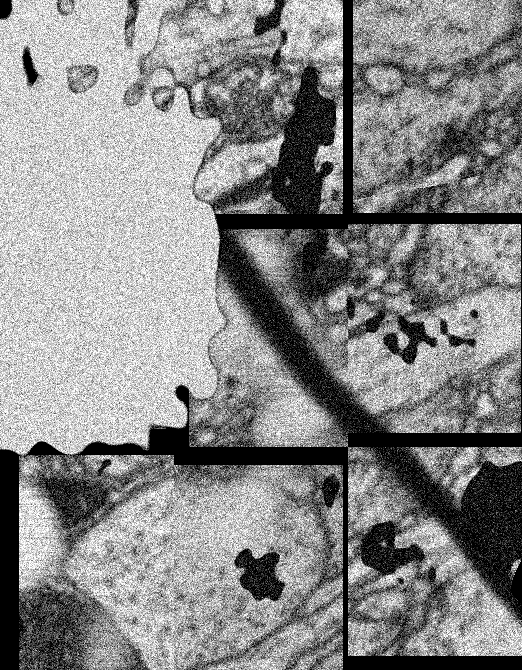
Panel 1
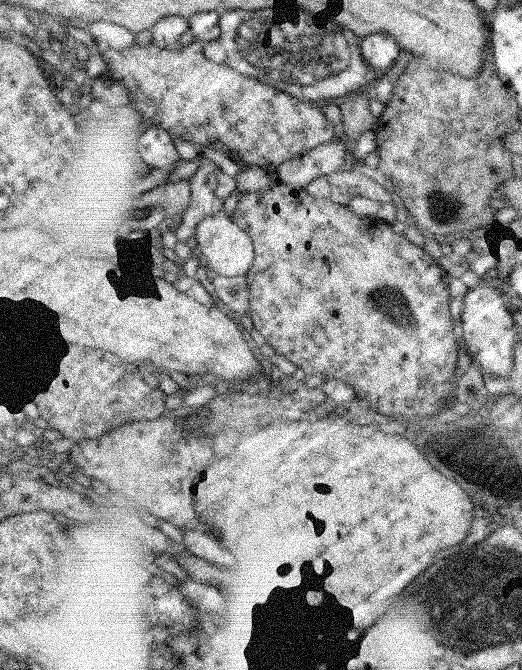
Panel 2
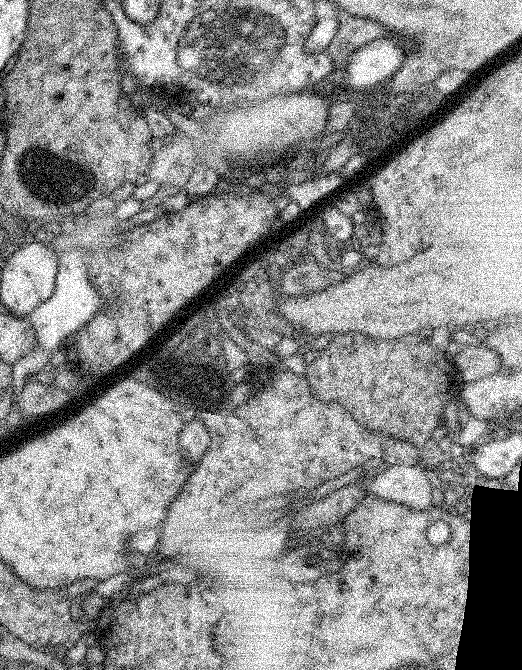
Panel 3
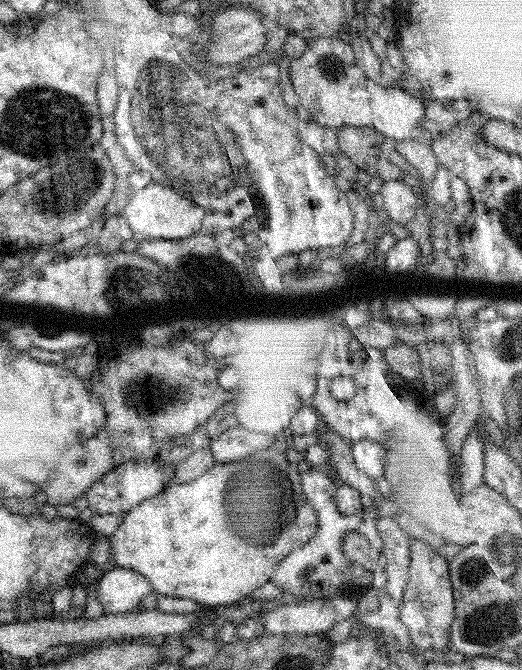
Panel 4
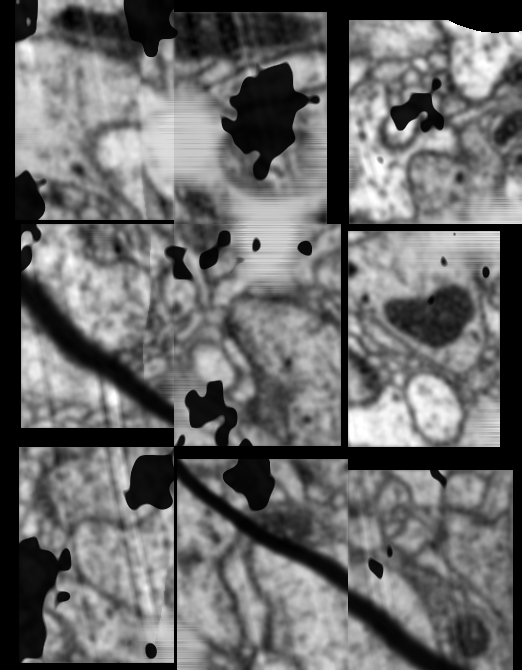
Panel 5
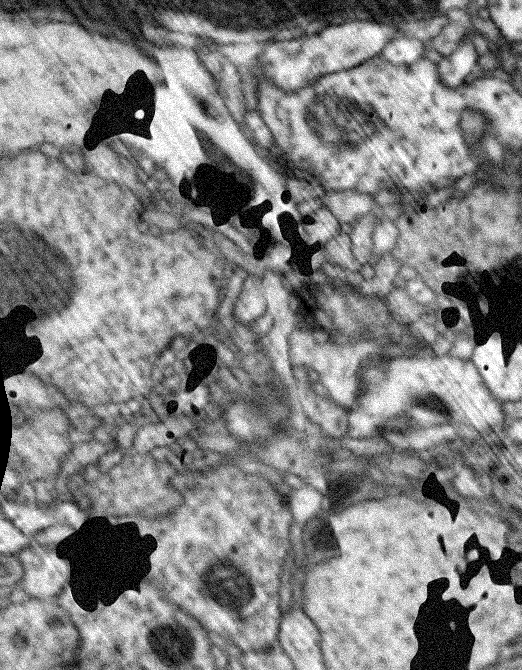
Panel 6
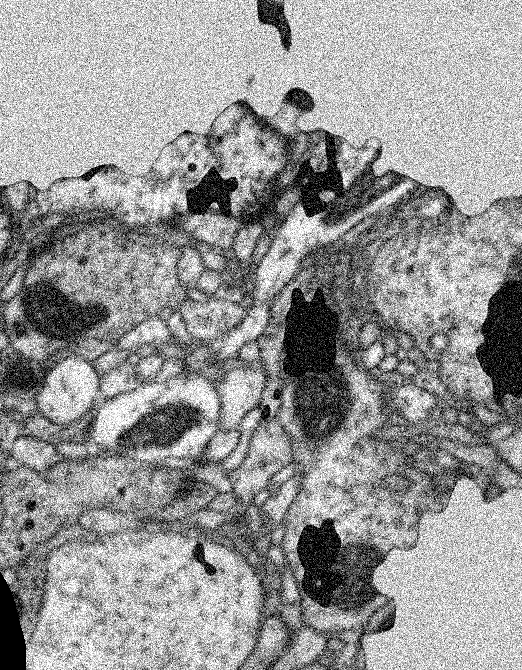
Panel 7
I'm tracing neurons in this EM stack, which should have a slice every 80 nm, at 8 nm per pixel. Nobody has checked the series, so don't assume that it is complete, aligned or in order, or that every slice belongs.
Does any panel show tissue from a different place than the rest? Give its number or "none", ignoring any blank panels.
4

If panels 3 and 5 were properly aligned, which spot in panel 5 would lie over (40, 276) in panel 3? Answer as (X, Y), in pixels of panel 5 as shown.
(424, 413)

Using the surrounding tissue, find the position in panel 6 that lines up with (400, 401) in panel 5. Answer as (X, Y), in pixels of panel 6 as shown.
(471, 367)

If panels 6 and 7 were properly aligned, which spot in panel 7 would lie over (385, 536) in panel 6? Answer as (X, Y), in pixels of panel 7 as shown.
(184, 566)

